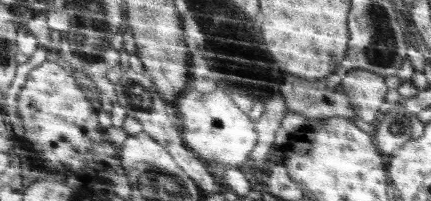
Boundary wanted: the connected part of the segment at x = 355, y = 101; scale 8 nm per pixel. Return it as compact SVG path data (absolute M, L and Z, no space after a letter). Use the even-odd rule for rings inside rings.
M351 70L342 73L342 86L345 95L349 98L351 107L355 110L356 117L369 123L375 121L379 109L381 109L381 104L385 102L385 94L388 89L385 85L385 78L367 70Z

